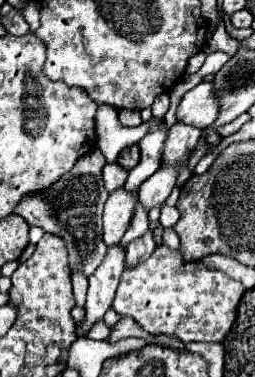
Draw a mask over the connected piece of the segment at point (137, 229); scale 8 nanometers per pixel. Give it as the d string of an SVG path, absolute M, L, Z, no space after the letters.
M138 202L138 204L136 204L136 210L134 210L134 216L132 216L132 222L130 222L126 234L124 234L122 240L120 240L120 246L126 248L128 242L132 242L134 238L142 236L146 230L148 230L148 210Z

